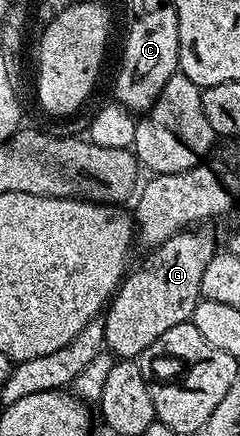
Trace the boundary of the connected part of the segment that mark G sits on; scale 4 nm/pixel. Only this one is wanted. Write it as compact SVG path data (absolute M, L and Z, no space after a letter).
M198 229L180 231L153 248L147 254L150 256L123 278L104 311L105 350L111 355L137 360L138 354L148 349L160 333L193 320L202 293L200 280L204 269L208 269L208 261L216 254L213 237L206 231L194 230Z

